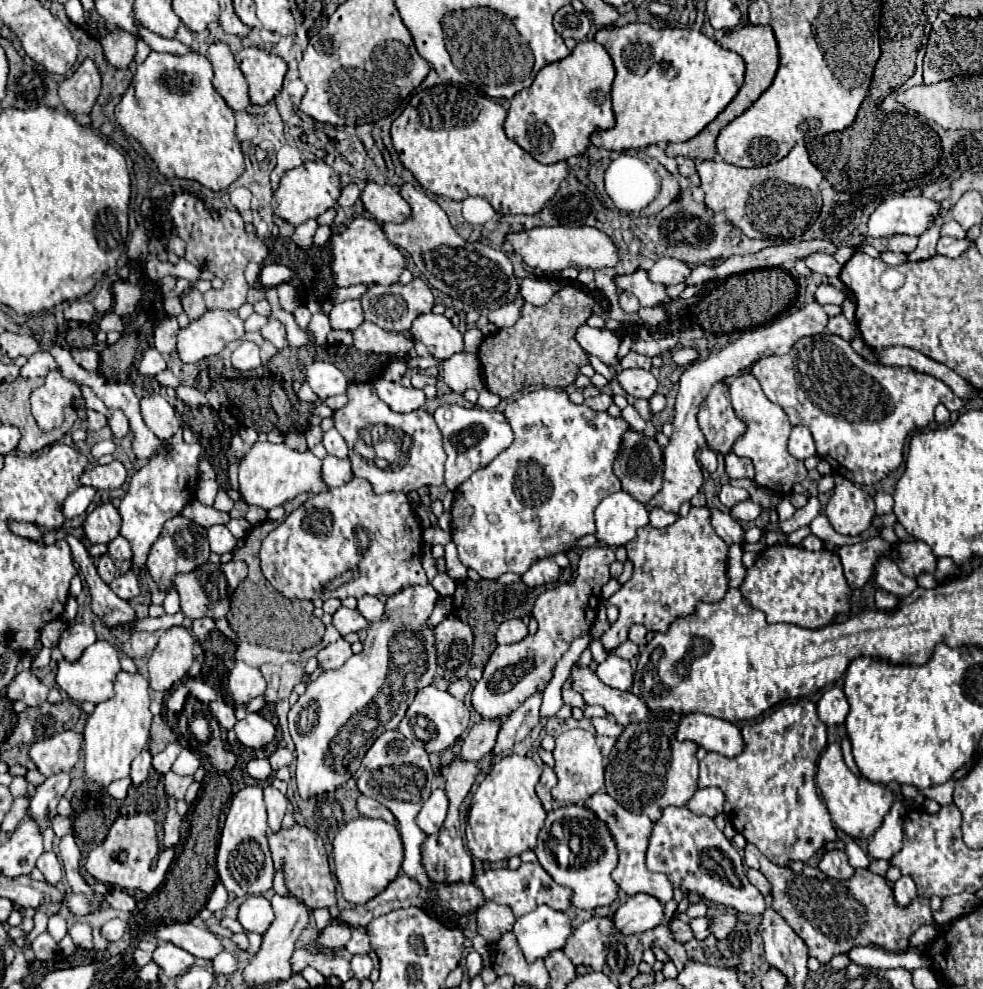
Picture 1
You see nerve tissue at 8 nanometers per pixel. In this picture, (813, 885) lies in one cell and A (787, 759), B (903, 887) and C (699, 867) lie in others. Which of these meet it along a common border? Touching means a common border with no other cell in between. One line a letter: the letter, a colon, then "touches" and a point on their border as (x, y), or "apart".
A: touches (766, 856)
B: touches (900, 905)
C: touches (743, 862)

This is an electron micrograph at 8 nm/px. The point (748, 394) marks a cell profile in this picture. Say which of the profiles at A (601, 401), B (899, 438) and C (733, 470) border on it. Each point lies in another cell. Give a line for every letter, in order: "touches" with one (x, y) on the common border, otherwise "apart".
A: apart
B: touches (769, 399)
C: touches (747, 458)

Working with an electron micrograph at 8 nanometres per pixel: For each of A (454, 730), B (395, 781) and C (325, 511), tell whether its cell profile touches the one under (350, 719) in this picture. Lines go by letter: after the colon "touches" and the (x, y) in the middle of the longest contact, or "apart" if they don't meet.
A: touches (410, 703)
B: touches (371, 745)
C: touches (406, 587)

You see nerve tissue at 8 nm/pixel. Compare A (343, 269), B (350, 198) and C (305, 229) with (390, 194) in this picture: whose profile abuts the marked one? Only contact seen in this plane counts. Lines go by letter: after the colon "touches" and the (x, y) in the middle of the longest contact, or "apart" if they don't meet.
A: touches (374, 218)
B: touches (360, 191)
C: apart

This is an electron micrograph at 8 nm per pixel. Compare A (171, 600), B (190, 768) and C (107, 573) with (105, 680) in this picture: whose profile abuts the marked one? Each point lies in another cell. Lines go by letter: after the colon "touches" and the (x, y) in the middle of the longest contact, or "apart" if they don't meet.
A: apart
B: apart
C: apart

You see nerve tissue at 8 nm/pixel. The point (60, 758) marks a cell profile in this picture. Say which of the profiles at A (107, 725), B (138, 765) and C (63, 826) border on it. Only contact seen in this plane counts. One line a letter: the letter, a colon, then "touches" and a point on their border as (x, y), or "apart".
A: touches (83, 740)
B: apart
C: apart

